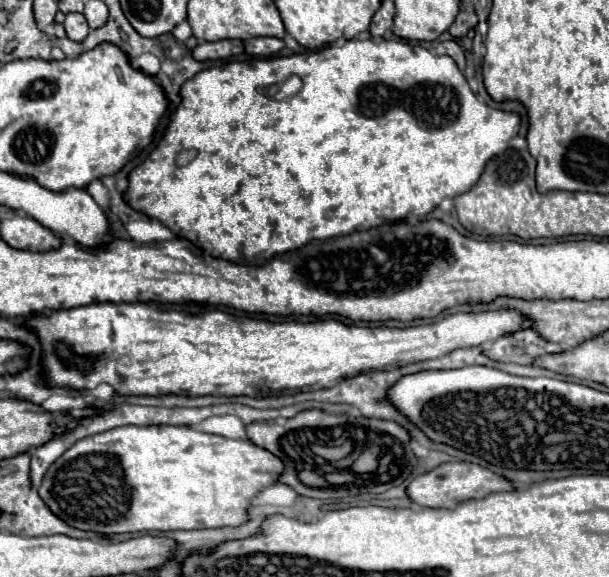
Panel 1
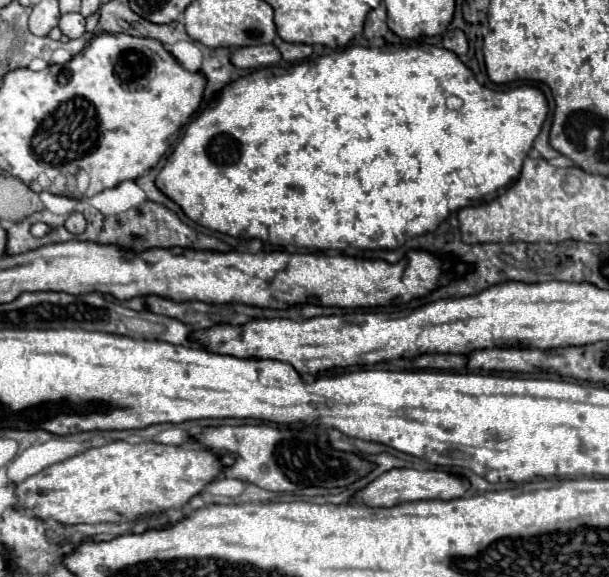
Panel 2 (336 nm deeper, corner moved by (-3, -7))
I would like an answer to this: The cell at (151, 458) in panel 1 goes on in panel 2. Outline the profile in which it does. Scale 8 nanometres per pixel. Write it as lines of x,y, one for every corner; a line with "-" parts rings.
189,440
181,446
162,445
154,441
142,441
134,445
126,441
110,441
102,447
90,447
16,483
14,509
30,509
42,521
54,519
60,523
124,523
134,521
140,515
154,515
168,509
184,507
190,501
190,497
198,495
206,483
218,477
218,473
222,473
218,471
218,459
214,459
210,451
194,440

